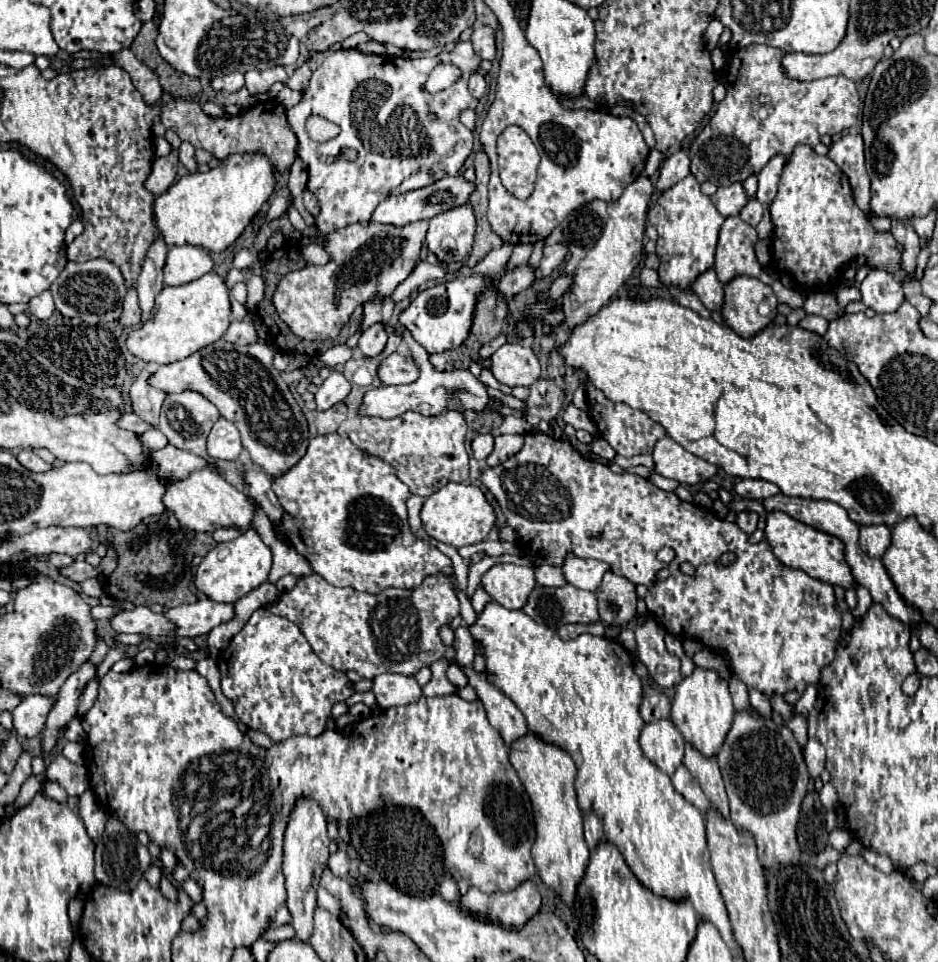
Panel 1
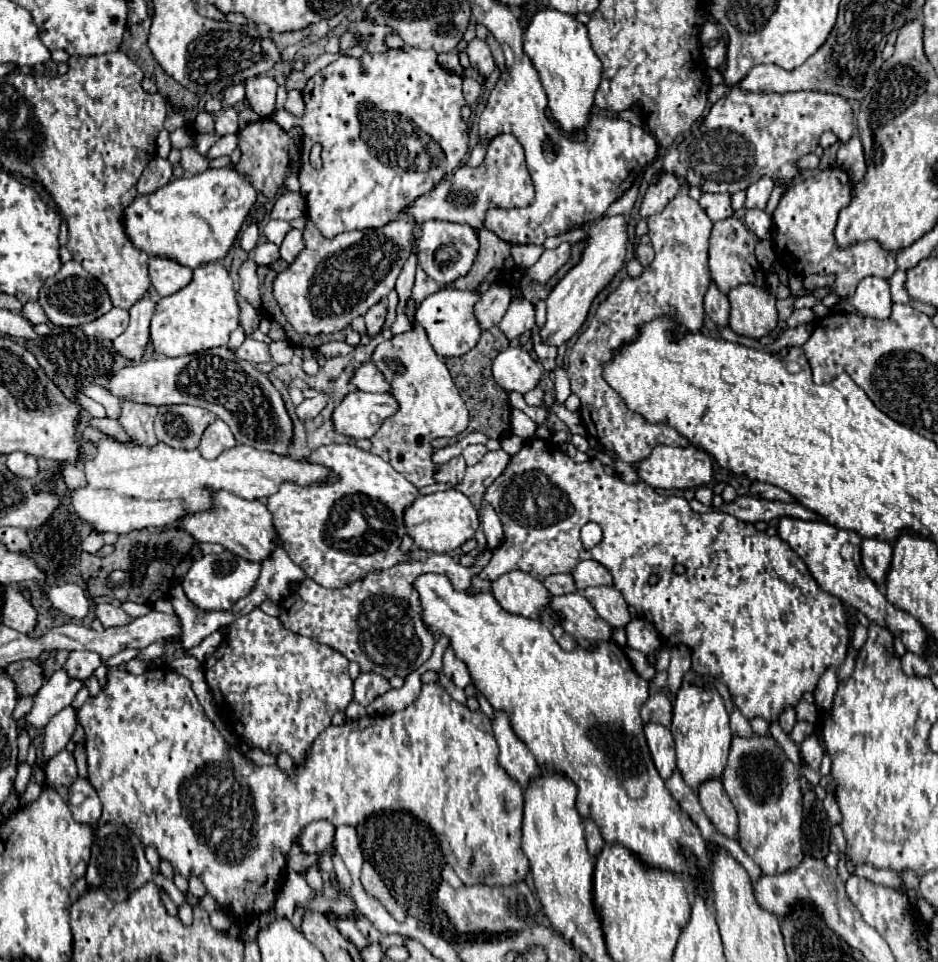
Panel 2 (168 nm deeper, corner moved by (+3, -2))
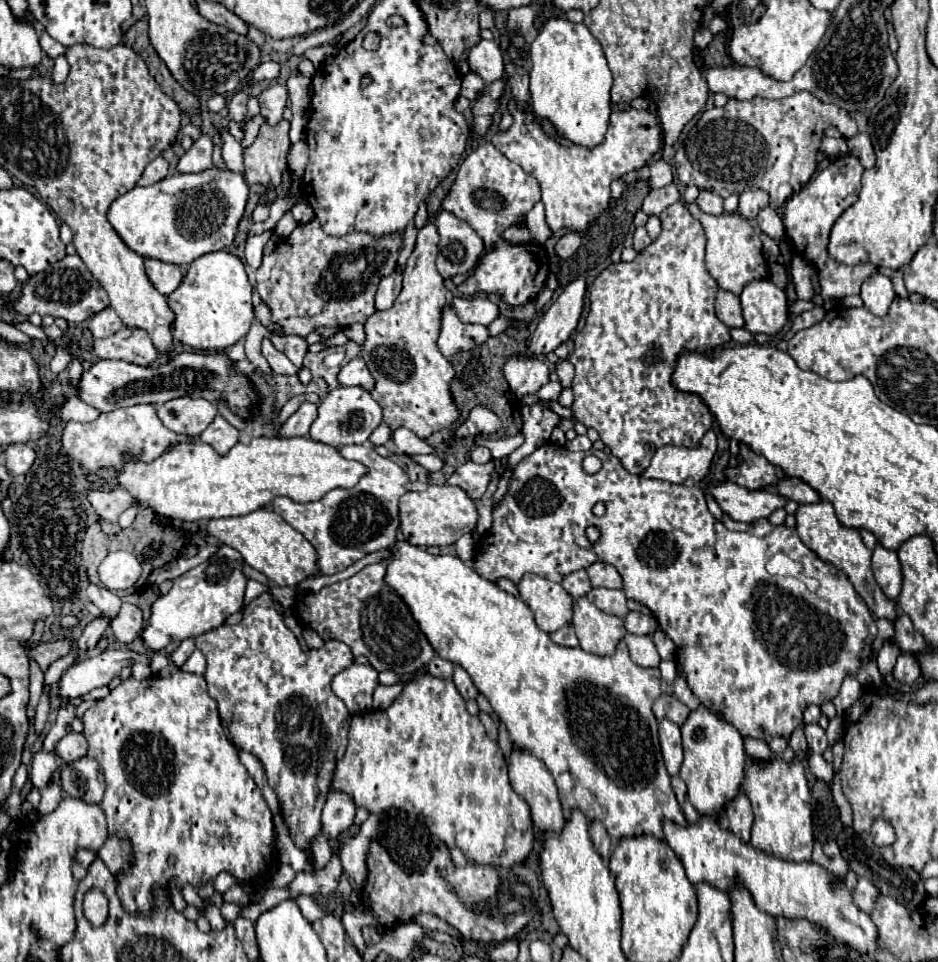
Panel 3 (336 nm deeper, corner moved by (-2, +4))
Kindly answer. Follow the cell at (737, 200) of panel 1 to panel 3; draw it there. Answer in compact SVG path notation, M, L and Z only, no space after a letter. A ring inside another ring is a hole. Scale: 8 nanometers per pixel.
M703 190L703 192L699 192L699 196L697 196L695 202L699 204L699 208L705 214L713 214L713 216L723 214L723 198L721 196L715 196L715 192Z

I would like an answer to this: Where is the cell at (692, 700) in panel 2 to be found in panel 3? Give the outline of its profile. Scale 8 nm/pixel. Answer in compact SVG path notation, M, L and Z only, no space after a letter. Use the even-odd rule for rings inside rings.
M699 706L689 714L687 722L681 726L685 760L679 776L687 784L687 798L699 814L719 816L723 806L739 796L741 784L745 780L745 748L741 734L731 728L717 714L709 712L705 706Z

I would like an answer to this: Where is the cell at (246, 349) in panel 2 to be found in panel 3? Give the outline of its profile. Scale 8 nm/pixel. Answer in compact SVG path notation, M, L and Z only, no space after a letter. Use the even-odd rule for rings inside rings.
M267 338L263 340L263 356L267 358L267 362L269 362L269 366L271 366L271 370L275 374L291 376L291 374L297 374L299 372L299 368L283 352L275 350L275 346L271 344L271 340L267 340Z

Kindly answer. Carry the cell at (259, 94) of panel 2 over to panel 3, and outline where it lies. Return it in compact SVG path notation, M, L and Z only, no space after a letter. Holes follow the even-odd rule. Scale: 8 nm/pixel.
M271 84L259 94L261 116L269 126L277 126L283 118L283 110L287 106L287 88L283 84Z

